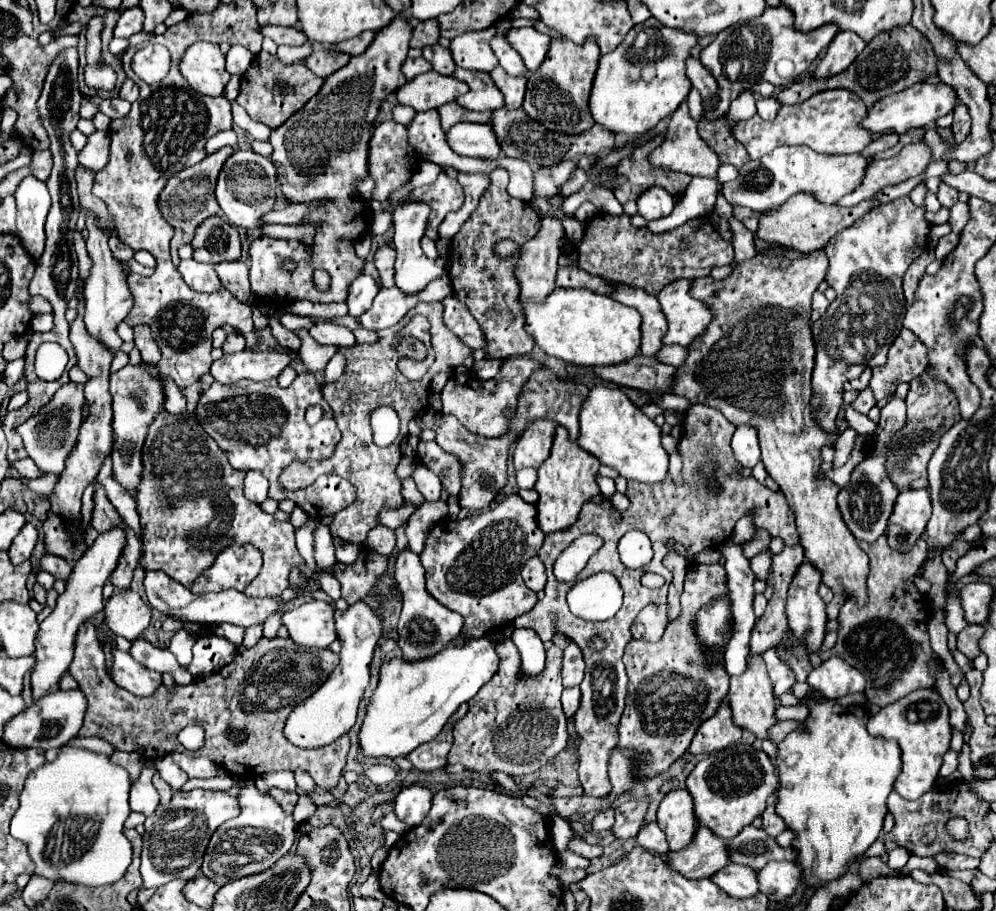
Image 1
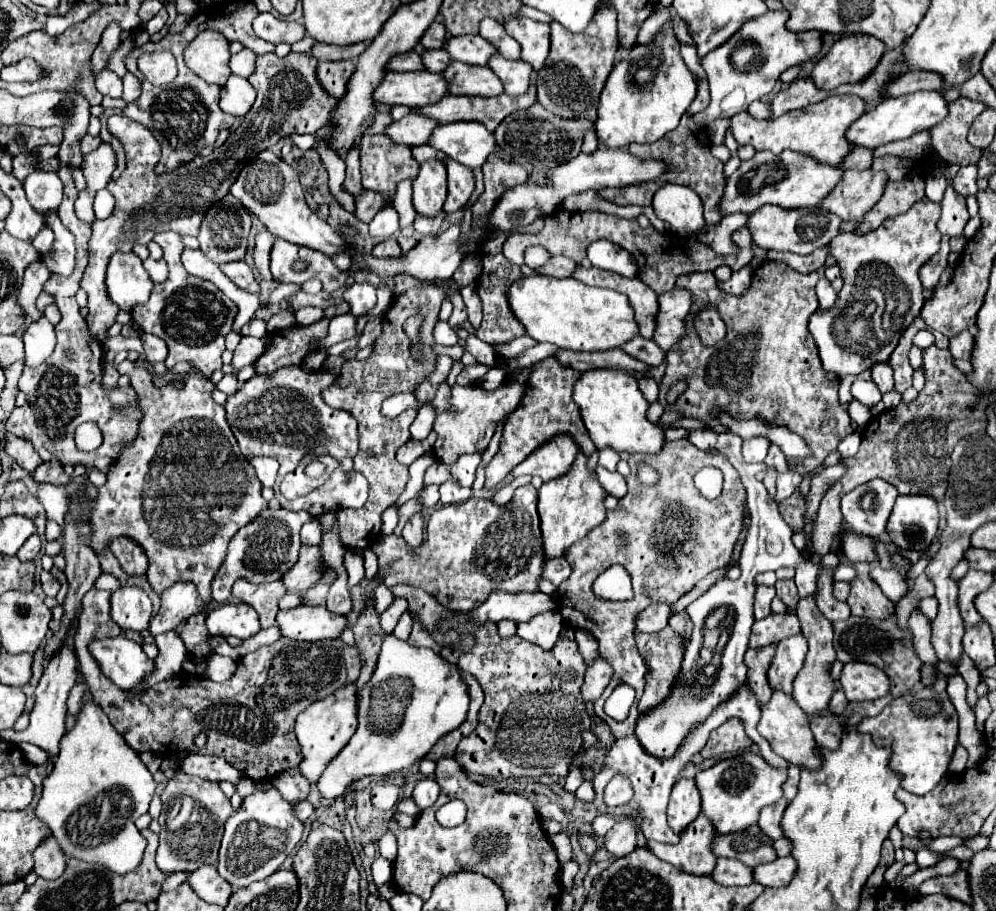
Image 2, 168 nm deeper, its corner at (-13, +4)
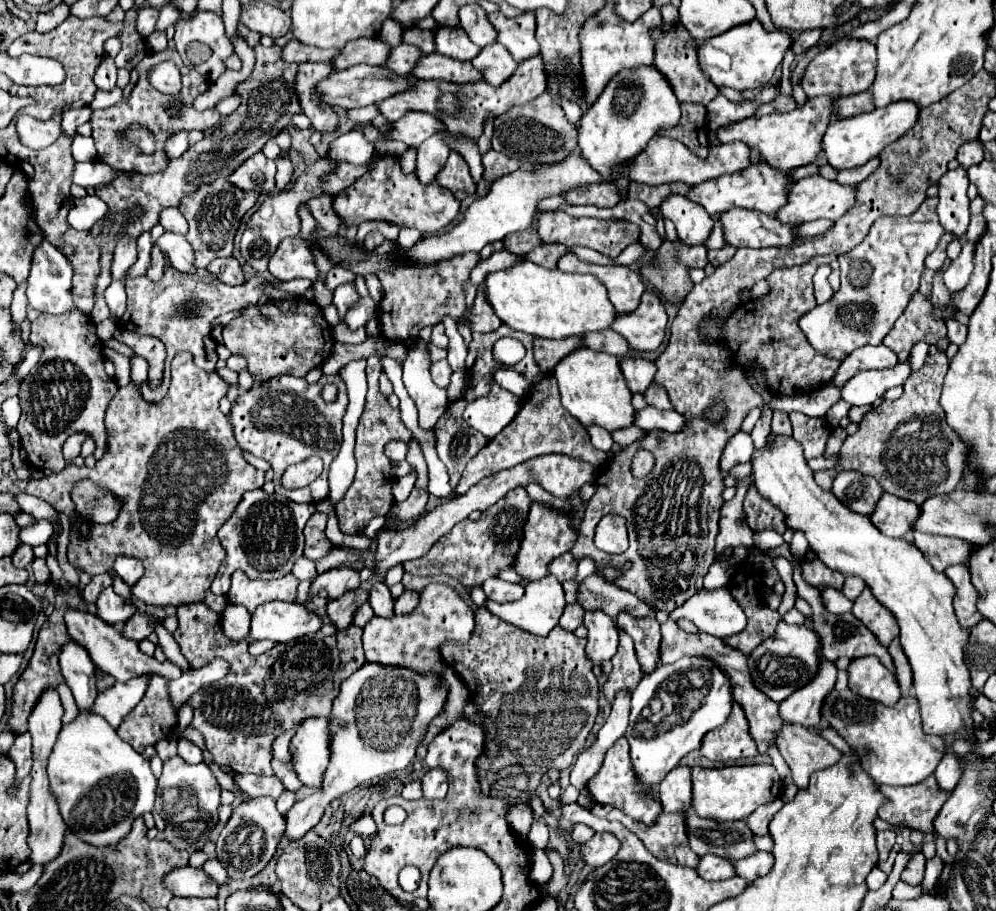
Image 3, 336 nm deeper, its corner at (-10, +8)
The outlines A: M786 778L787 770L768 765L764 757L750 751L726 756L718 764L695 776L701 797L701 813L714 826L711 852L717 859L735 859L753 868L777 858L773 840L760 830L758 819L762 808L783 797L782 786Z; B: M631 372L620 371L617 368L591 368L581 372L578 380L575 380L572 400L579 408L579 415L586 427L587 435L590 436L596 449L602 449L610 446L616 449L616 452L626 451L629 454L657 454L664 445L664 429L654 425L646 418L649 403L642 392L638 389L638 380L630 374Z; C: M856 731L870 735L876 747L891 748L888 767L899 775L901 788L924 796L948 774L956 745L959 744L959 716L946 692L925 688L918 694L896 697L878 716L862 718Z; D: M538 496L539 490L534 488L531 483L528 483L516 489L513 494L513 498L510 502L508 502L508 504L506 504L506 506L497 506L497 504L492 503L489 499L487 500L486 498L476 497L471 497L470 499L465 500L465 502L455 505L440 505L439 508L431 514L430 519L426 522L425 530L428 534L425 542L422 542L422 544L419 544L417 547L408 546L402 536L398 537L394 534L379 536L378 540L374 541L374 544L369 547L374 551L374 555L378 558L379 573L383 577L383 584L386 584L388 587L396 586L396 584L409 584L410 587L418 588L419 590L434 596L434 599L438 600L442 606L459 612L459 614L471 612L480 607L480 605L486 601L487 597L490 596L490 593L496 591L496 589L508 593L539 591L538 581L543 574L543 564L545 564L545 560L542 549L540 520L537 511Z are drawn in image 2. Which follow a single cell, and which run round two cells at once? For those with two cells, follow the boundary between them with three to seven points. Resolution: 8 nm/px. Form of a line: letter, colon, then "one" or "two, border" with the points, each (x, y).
A: two, border (757, 823), (752, 823), (737, 831), (715, 833)
B: one
C: one
D: one

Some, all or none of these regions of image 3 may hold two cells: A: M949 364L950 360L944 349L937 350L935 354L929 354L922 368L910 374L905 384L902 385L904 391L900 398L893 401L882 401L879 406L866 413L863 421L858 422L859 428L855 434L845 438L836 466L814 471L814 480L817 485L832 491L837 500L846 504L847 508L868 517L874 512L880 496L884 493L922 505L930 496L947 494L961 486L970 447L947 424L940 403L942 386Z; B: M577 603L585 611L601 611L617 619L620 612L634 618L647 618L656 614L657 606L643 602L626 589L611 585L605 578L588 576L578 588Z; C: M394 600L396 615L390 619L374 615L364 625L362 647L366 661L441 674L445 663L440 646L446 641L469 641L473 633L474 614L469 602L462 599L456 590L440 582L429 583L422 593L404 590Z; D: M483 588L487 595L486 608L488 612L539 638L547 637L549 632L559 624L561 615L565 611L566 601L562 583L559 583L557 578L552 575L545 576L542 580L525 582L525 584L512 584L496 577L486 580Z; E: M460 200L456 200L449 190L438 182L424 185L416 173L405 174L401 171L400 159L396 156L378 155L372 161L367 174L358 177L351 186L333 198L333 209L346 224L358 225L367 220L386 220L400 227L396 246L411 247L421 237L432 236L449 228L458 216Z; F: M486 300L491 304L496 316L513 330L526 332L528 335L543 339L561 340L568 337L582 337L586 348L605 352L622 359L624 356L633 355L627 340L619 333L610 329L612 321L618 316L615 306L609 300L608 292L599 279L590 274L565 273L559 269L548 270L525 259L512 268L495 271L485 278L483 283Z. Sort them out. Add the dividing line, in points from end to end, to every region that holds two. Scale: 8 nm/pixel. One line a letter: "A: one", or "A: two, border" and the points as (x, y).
A: two, border (832, 490), (831, 484), (841, 471), (856, 470), (872, 475), (884, 492)
B: one
C: two, border (420, 593), (419, 601), (411, 613), (396, 614)
D: two, border (524, 584), (524, 592), (515, 601), (500, 602), (487, 599)
E: two, border (399, 226), (407, 225), (414, 227), (422, 236)
F: two, border (609, 329), (588, 331), (582, 337)

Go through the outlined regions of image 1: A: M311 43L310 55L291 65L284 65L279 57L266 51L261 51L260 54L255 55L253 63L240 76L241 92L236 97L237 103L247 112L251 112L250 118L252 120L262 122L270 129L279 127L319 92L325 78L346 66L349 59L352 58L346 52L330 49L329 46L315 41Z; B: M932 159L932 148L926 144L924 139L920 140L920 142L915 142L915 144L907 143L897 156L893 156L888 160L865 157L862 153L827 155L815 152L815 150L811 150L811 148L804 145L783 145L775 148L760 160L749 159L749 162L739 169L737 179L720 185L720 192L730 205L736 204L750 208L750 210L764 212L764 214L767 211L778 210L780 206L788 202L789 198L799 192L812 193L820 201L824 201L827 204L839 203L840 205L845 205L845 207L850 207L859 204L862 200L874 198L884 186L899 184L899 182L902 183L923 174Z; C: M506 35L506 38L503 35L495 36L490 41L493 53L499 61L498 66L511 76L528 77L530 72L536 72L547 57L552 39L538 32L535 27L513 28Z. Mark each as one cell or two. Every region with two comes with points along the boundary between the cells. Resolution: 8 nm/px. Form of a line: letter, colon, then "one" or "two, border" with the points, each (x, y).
A: two, border (303, 60), (304, 65), (310, 71), (324, 78)
B: two, border (874, 159), (866, 168), (864, 178), (860, 184), (843, 195), (838, 202)
C: two, border (506, 38), (507, 42), (520, 56), (524, 66), (530, 71)

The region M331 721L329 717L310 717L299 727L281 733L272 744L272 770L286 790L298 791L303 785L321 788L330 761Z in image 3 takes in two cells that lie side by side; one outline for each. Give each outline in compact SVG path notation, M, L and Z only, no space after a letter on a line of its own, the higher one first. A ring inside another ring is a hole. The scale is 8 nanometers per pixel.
M310 717L296 727L290 742L292 767L306 787L321 788L330 761L331 721Z
M296 728L281 733L272 744L272 770L274 775L283 783L286 790L298 791L304 784L296 775L292 767L290 742L293 739Z

